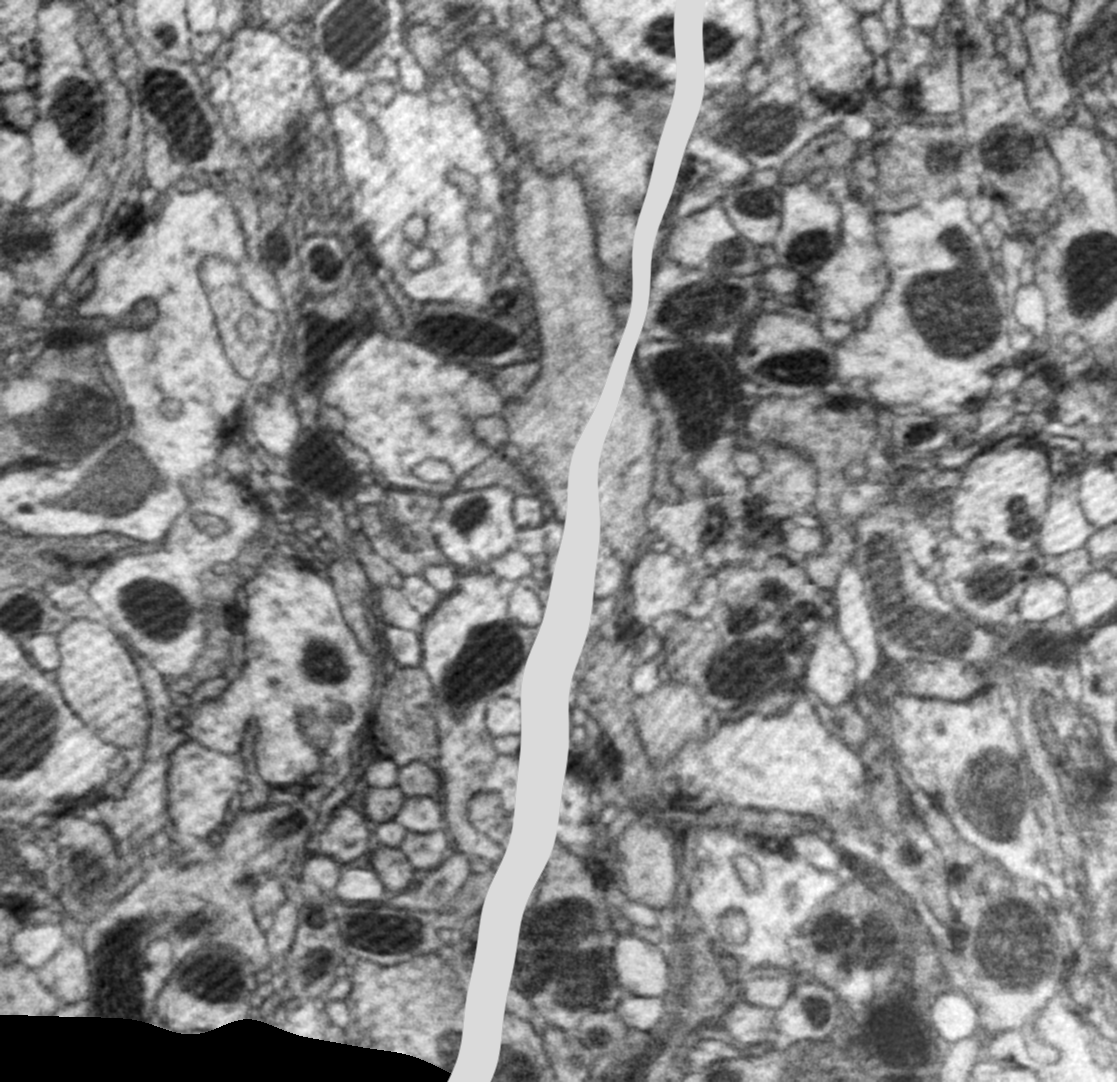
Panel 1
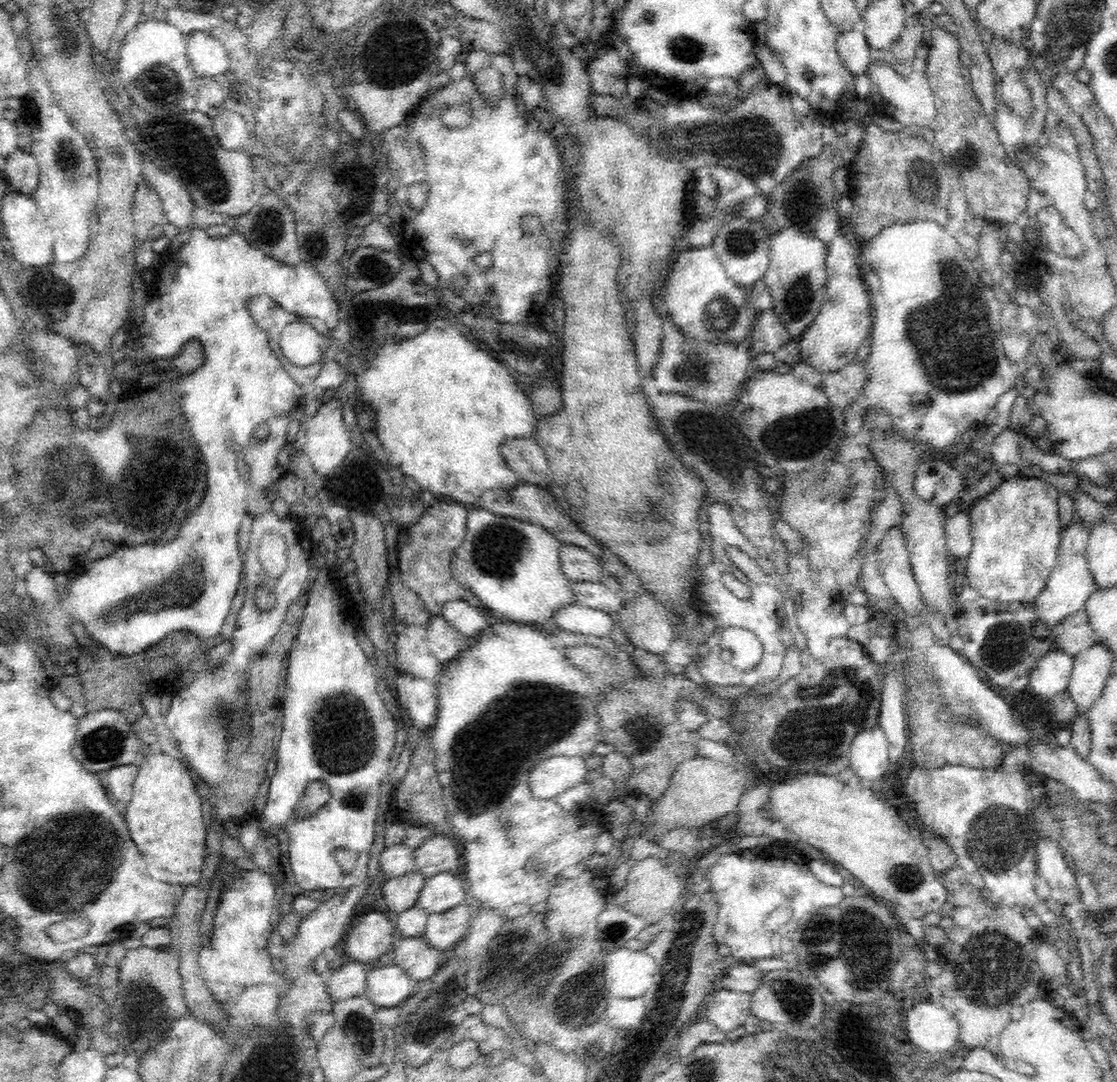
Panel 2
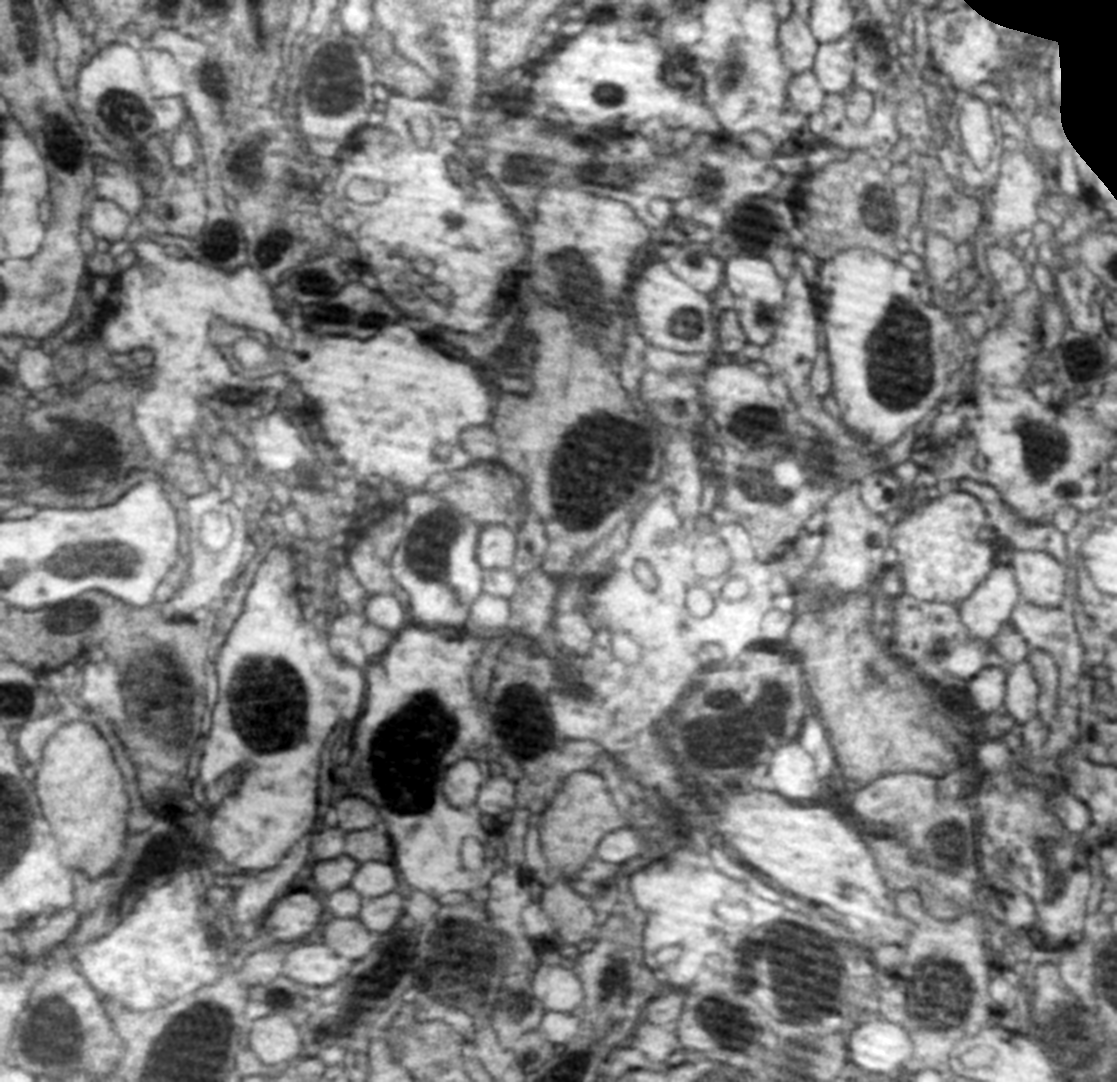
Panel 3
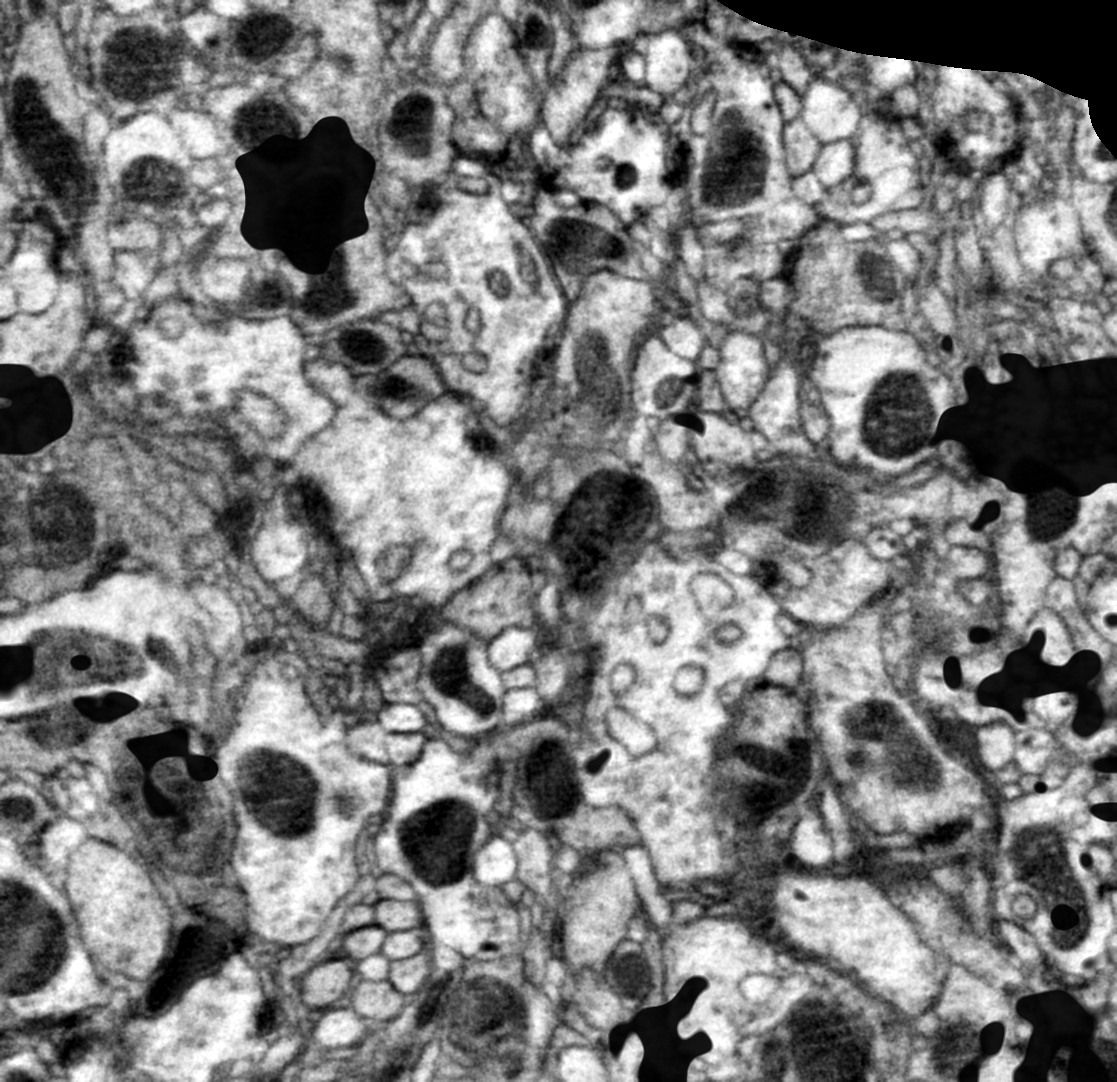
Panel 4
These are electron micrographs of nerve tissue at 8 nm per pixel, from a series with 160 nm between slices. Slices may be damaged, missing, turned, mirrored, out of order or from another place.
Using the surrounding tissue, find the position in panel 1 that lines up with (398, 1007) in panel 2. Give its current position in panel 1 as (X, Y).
(359, 910)

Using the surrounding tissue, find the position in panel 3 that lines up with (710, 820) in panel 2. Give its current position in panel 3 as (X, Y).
(612, 833)

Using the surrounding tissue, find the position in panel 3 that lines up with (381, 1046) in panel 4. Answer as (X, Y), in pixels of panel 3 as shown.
(347, 988)

